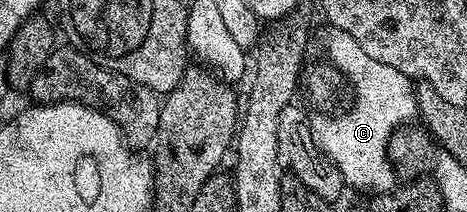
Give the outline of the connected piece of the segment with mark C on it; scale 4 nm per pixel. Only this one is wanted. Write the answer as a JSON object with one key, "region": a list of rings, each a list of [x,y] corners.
{"region":[[[333,27],[327,30],[326,57],[331,61],[327,62],[354,88],[354,106],[347,113],[338,113],[335,117],[313,118],[314,140],[323,154],[338,168],[347,186],[367,189],[370,195],[386,193],[396,185],[395,166],[390,159],[390,138],[394,136],[395,129],[410,123],[405,121],[415,120],[419,116],[415,82],[408,75],[396,71],[396,67],[388,67],[388,63],[372,59],[372,55],[368,55],[368,51],[364,51],[364,47],[360,47],[360,43],[352,39],[352,35]]]}

